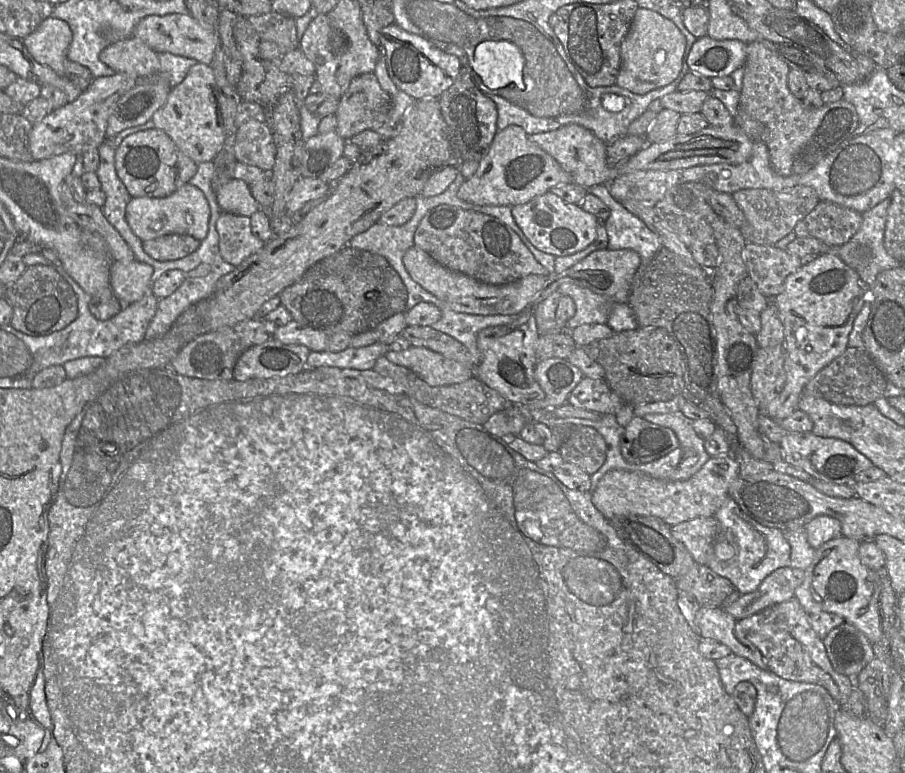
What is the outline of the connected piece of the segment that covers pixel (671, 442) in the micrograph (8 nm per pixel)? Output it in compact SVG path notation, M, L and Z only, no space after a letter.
M634 416L624 427L620 452L631 464L653 462L678 447L675 433L667 427Z

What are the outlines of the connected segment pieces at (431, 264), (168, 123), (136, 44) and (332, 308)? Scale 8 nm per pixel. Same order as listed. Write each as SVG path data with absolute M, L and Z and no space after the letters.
M415 246L406 251L403 263L416 283L446 303L449 308L456 312L476 315L519 314L535 299L535 295L542 289L547 277L530 274L505 285L490 285L445 268Z
M199 62L192 66L184 80L172 88L167 101L153 114L151 120L154 128L165 132L195 163L213 161L225 141L225 125L212 67Z
M135 36L109 45L99 58L116 73L138 78L152 76L160 69L159 53Z
M344 246L334 254L310 267L296 283L280 294L281 304L291 313L293 320L318 330L328 336L347 333L351 336L375 330L379 324L400 312L407 311L407 288L396 270L381 255Z

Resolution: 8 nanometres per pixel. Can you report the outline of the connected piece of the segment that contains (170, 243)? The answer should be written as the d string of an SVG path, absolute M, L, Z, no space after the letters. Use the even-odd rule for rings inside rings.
M168 234L143 241L144 251L158 261L184 258L196 251L201 241L187 234Z

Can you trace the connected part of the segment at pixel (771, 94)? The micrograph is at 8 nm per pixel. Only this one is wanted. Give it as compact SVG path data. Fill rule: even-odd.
M759 41L748 43L746 53L739 106L766 127L765 145L772 169L782 176L805 174L856 130L859 125L856 109L843 98L817 109L807 109L788 88L790 68L786 63Z

